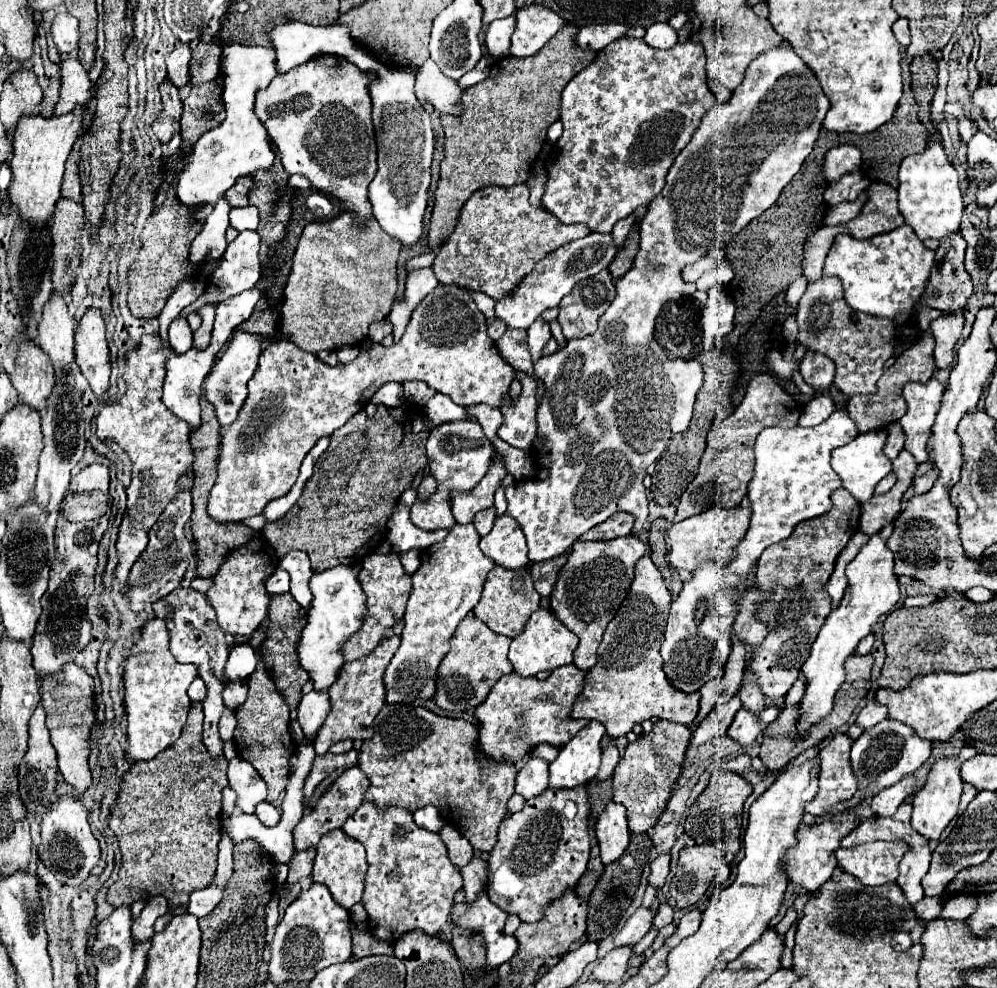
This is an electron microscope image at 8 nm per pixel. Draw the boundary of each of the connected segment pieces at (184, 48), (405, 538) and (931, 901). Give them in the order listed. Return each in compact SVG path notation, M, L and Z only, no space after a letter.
M175 43L175 49L167 55L167 73L175 87L189 85L189 61L191 61L191 47L187 43Z
M397 503L395 505L395 511L391 513L391 519L387 523L387 541L391 543L393 547L393 553L397 555L403 555L405 551L413 549L413 547L429 547L429 545L435 545L439 541L443 541L447 537L447 533L451 529L439 529L439 531L423 531L419 527L415 527L411 523L411 517L409 517L409 507L405 503Z
M923 897L917 905L915 911L921 921L933 921L939 917L939 911L943 909L943 901L939 897Z

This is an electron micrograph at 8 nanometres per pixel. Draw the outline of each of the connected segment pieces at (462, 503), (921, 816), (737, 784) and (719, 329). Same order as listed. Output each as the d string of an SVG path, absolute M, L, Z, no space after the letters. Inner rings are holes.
M495 453L495 459L491 459L491 467L487 475L477 483L475 491L467 493L455 493L451 495L451 511L457 523L471 523L477 511L483 511L493 505L493 493L501 485L503 477L507 475L507 469L503 465L501 455Z
M963 747L959 755L955 757L943 757L937 759L931 765L931 771L927 775L927 783L923 785L923 789L919 789L913 795L913 819L911 825L915 827L915 831L919 831L925 839L935 839L939 841L943 831L947 829L947 825L953 821L953 817L959 811L959 801L961 801L961 793L963 793L963 779L959 775L961 765L971 759L973 755L977 755L977 751L973 747Z
M715 771L709 779L705 791L697 797L697 801L689 809L689 817L685 821L685 833L695 839L695 843L713 843L723 851L723 857L731 861L741 847L741 815L743 803L751 795L751 783L741 775L731 771Z
M721 287L711 289L709 301L707 301L701 317L702 344L705 351L710 351L715 347L715 333L719 333L719 337L723 337L733 329L733 315L735 315L735 303L729 299L729 295Z

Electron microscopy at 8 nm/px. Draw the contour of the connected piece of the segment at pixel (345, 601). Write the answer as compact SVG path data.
M339 565L335 569L327 569L323 573L313 575L309 581L313 601L307 611L307 623L297 643L297 655L299 655L299 665L303 665L303 669L309 673L315 691L331 689L331 685L339 677L341 667L345 665L343 659L345 641L351 635L355 635L365 623L367 597L357 579L359 571L361 571L359 565Z

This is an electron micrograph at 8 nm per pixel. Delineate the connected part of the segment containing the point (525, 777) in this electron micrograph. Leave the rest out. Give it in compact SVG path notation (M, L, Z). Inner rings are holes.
M531 757L527 761L527 765L517 773L517 785L515 791L519 795L523 795L525 799L531 799L535 795L541 795L547 789L549 783L549 769L547 769L547 761L539 759L539 757Z

